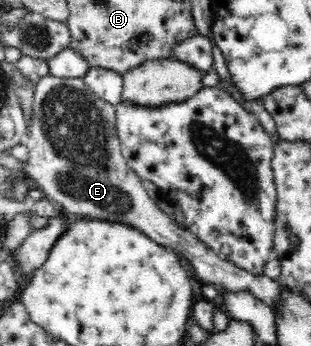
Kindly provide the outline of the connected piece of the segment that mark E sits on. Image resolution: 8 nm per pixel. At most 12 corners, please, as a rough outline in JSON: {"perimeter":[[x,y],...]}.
{"perimeter":[[35,84],[22,173],[63,214],[140,230],[197,281],[276,312],[284,288],[220,258],[149,198],[117,107]]}

